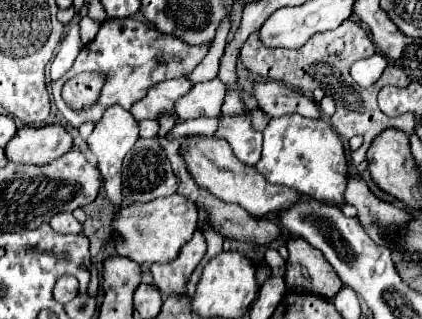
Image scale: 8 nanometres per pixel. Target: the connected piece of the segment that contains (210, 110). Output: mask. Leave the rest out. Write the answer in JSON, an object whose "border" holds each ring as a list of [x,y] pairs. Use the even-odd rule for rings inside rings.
{"border":[[[219,79],[197,83],[185,97],[177,101],[175,113],[179,119],[197,119],[197,117],[217,117],[221,115],[221,101],[225,99],[227,87]]]}

